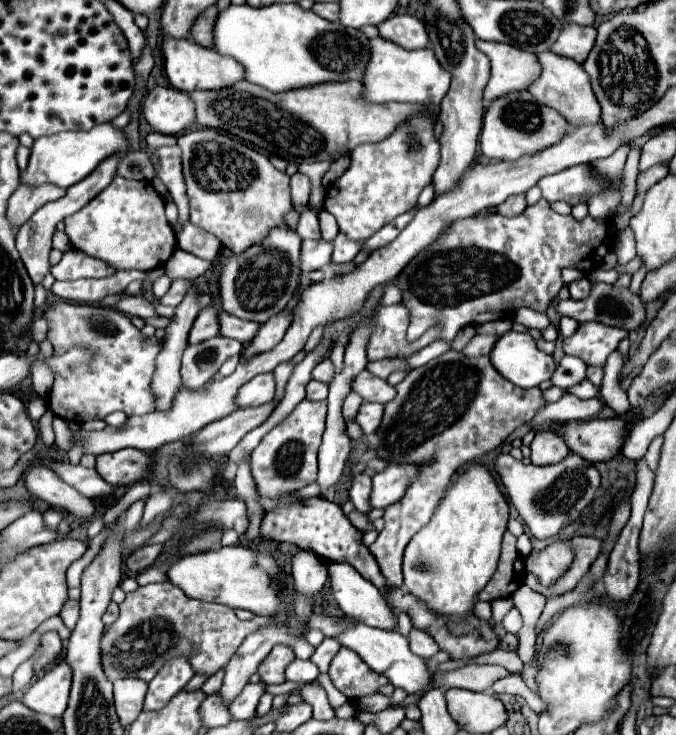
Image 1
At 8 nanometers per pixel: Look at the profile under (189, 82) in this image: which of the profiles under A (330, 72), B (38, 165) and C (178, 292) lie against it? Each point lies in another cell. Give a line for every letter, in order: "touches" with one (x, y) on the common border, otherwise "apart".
A: touches (233, 58)
B: apart
C: apart

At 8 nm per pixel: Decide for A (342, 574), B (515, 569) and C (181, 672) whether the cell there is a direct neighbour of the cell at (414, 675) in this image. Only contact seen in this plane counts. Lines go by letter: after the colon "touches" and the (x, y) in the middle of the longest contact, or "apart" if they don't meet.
A: touches (372, 626)
B: apart
C: apart

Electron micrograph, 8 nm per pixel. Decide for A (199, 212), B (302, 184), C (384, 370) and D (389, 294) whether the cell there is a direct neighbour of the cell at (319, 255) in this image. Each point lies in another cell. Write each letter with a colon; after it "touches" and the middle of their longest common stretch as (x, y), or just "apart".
A: apart
B: apart
C: apart
D: apart

